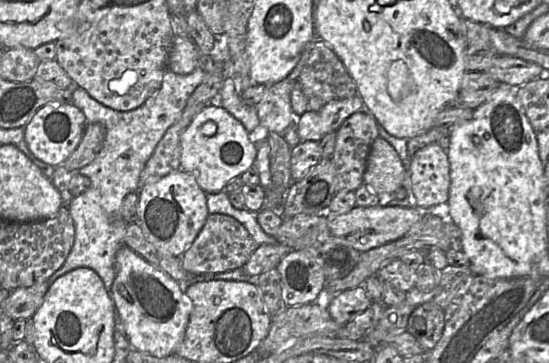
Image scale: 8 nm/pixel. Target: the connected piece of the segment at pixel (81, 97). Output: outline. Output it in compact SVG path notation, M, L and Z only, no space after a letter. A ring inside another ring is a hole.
M200 66L187 75L166 71L160 89L142 106L127 112L100 104L82 88L78 87L72 92L71 104L84 114L88 124L98 123L105 128L105 141L94 161L77 171L91 180L91 186L80 196L73 197L69 205L75 241L64 264L47 279L50 286L73 269L89 267L101 277L107 291L111 290L116 276L115 256L119 248L125 245L128 225L121 214L122 202L129 193L138 193L139 178L146 162L168 128L180 118L190 95L204 76L205 72Z

